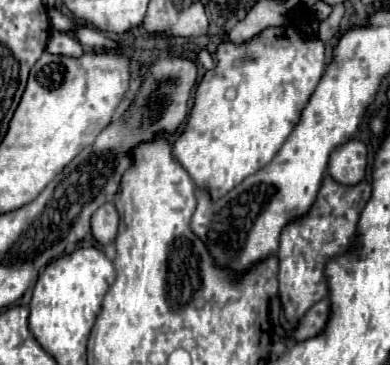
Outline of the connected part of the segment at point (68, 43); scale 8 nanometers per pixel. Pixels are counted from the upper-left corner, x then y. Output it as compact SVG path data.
M51 31L49 41L47 41L47 51L57 53L57 55L69 55L69 57L83 55L81 43L77 43L77 39L73 39L71 35L61 33L61 31Z

